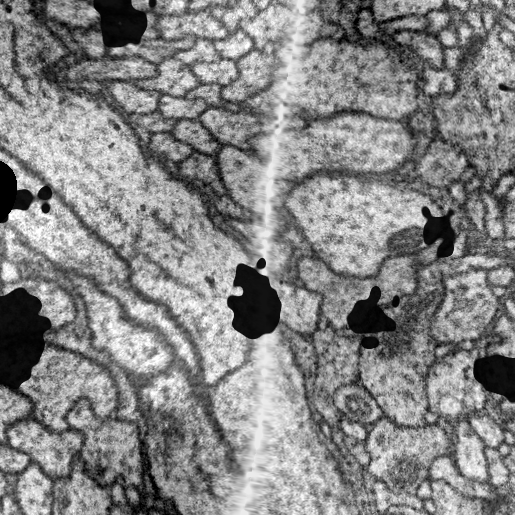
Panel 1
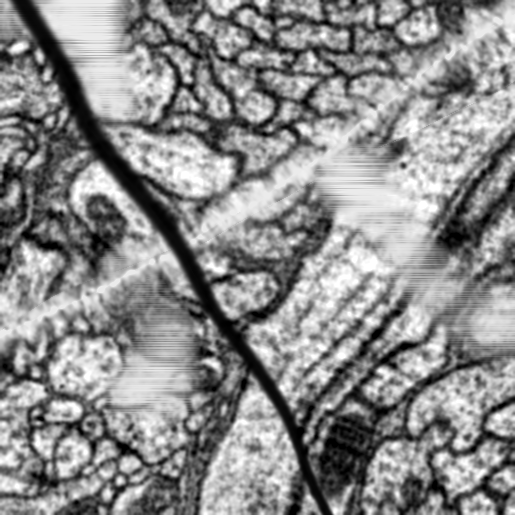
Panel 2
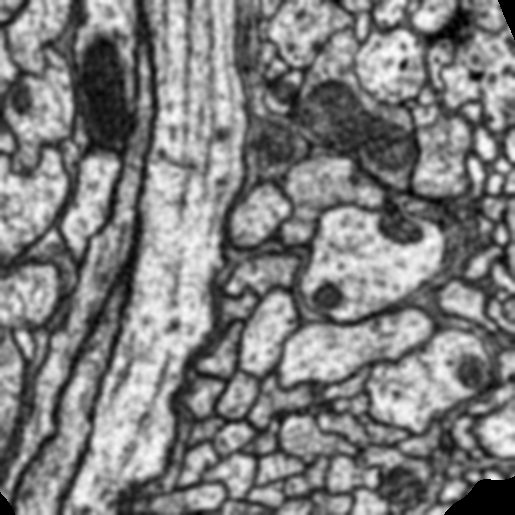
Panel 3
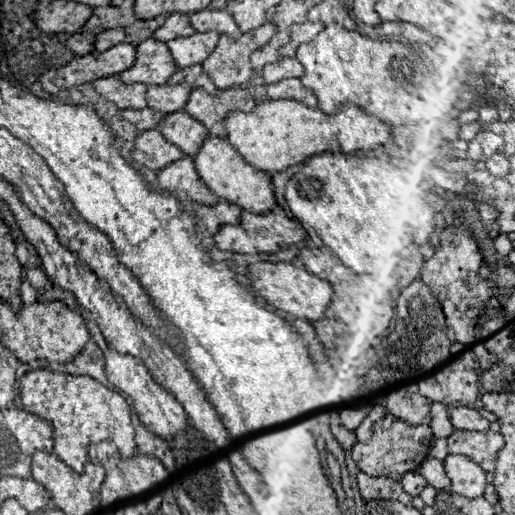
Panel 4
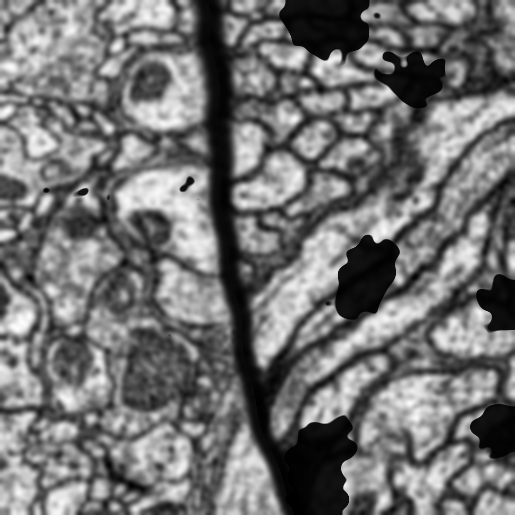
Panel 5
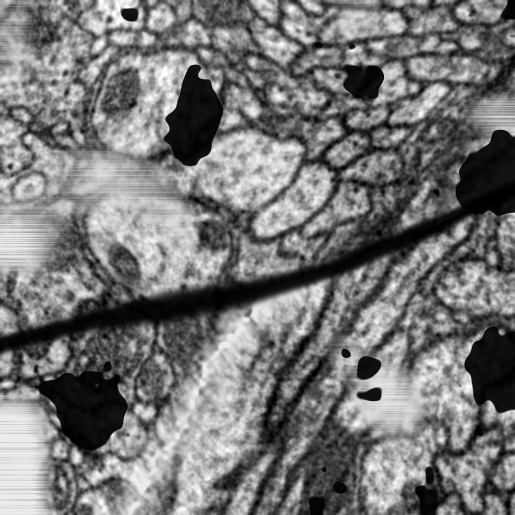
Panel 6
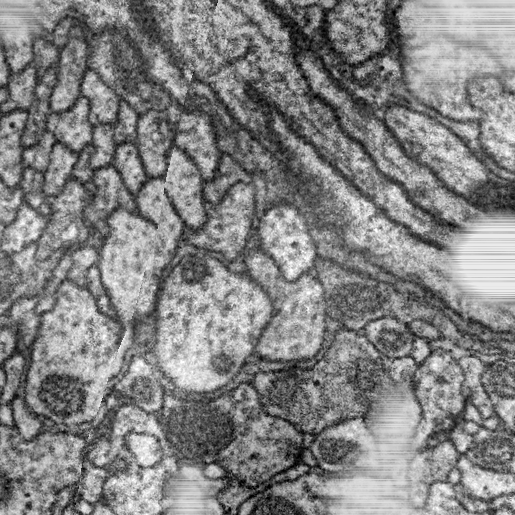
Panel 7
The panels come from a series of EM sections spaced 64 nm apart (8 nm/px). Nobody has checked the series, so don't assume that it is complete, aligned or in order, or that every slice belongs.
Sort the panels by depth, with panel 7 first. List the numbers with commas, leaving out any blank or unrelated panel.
7, 6, 5, 4, 3, 2, 1

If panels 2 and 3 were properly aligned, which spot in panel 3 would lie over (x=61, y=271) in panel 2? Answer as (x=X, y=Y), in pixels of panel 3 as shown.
(x=418, y=176)

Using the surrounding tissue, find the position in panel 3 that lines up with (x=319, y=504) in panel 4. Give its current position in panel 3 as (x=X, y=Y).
(x=215, y=11)

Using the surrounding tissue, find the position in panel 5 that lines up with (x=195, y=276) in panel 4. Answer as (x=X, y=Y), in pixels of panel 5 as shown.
(x=291, y=278)

